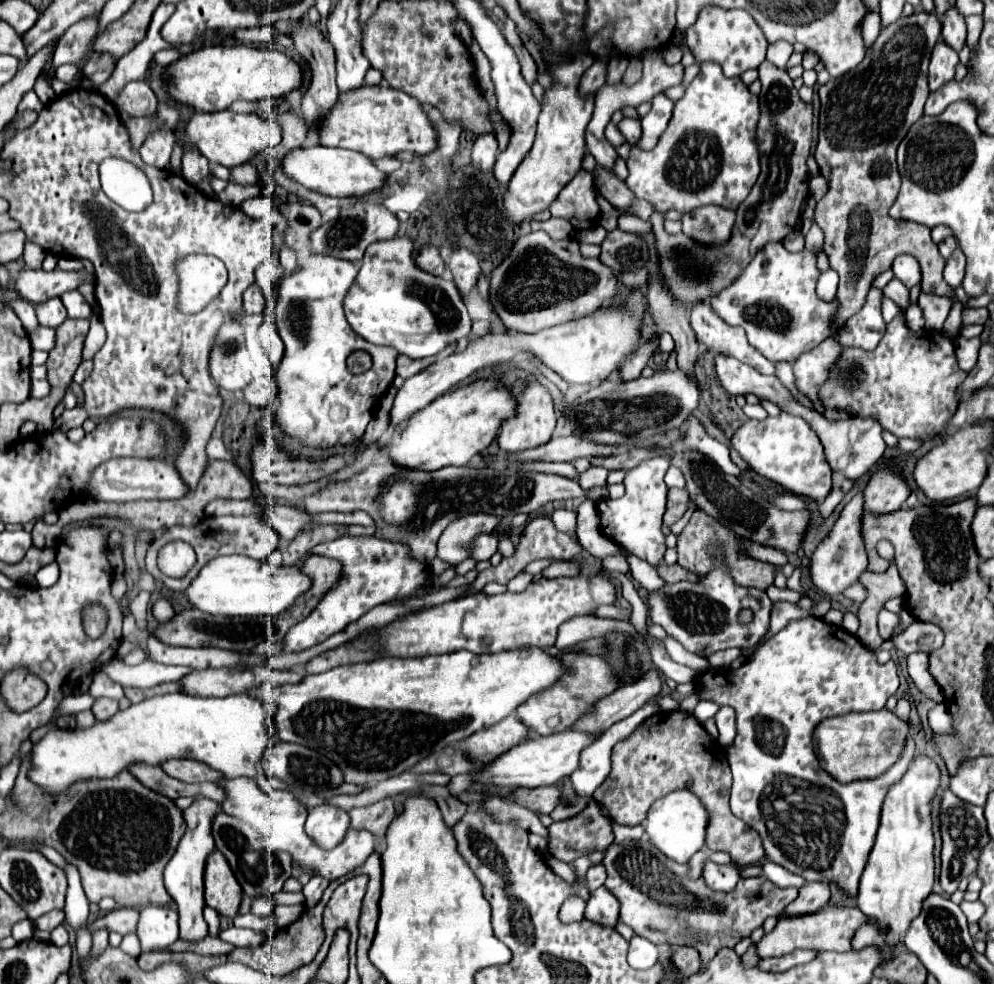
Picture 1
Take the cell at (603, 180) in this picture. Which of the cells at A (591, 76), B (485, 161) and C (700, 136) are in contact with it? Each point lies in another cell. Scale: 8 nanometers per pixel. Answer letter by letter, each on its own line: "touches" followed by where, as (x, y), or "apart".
A: apart
B: apart
C: touches (630, 190)

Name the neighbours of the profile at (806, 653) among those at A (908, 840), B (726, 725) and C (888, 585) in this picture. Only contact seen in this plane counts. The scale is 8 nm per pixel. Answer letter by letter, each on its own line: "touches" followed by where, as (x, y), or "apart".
A: touches (879, 820)
B: touches (734, 722)
C: touches (862, 643)

